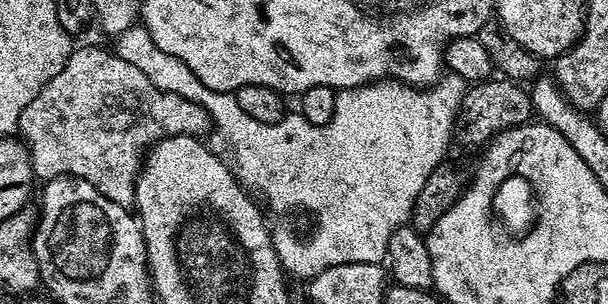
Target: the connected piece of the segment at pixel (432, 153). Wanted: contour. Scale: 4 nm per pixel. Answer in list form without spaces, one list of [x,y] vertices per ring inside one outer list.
[[[144,24],[127,28],[116,35],[115,42],[115,53],[119,60],[127,60],[127,64],[139,68],[139,72],[143,72],[143,76],[147,76],[155,88],[191,100],[209,113],[210,123],[215,130],[217,126],[222,140],[233,153],[232,165],[236,173],[242,179],[249,178],[248,185],[253,185],[259,193],[265,194],[266,200],[275,209],[298,206],[313,214],[317,223],[309,238],[297,238],[296,232],[289,226],[272,231],[273,247],[282,270],[304,280],[313,279],[325,269],[336,265],[381,264],[386,261],[391,234],[412,219],[415,196],[419,196],[423,184],[427,184],[427,176],[431,176],[431,172],[435,172],[435,168],[446,161],[445,153],[454,137],[454,125],[467,89],[467,83],[457,74],[451,73],[438,78],[428,88],[407,86],[396,80],[378,80],[368,86],[340,91],[335,104],[335,116],[331,116],[325,126],[311,124],[300,112],[286,113],[275,124],[263,124],[259,120],[251,120],[251,116],[239,108],[236,93],[224,94],[207,88],[199,76],[195,76],[195,72],[183,64],[183,60],[167,56],[167,52],[163,52],[163,48],[151,40],[151,32],[147,32]]]

